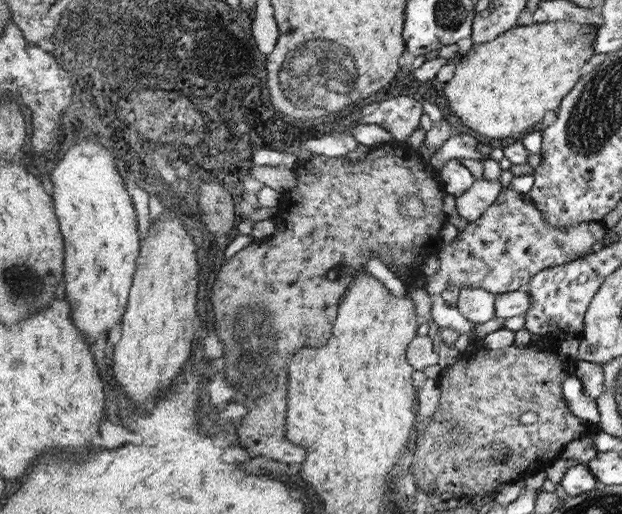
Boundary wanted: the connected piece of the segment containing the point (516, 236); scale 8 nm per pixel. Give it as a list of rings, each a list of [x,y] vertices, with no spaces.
[[[509,186],[500,190],[496,202],[480,218],[469,221],[459,234],[449,244],[443,243],[436,254],[440,268],[433,275],[426,276],[427,286],[424,286],[430,295],[440,295],[448,286],[458,286],[459,289],[472,286],[495,295],[518,291],[541,270],[584,256],[595,242],[603,240],[606,228],[600,221],[554,227],[527,193]]]

